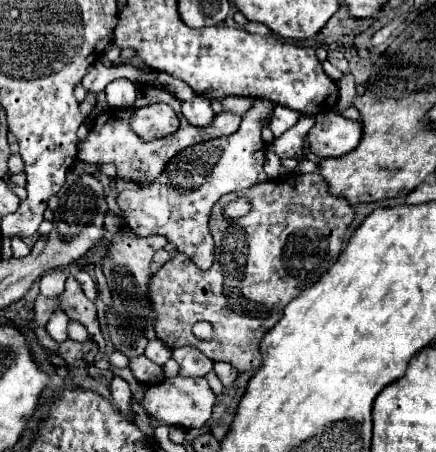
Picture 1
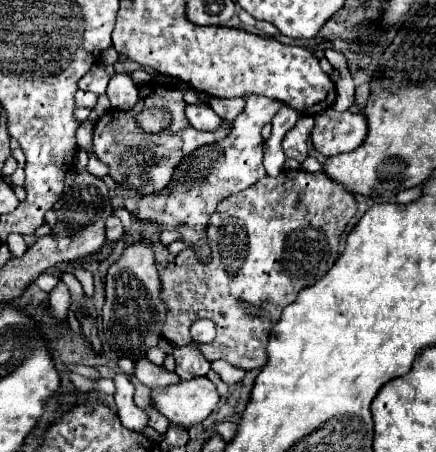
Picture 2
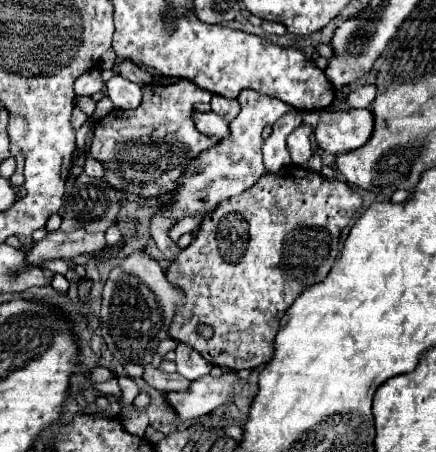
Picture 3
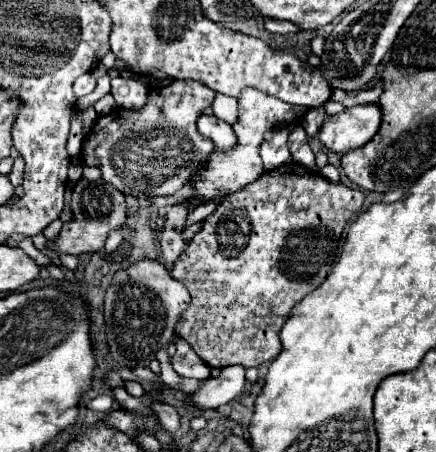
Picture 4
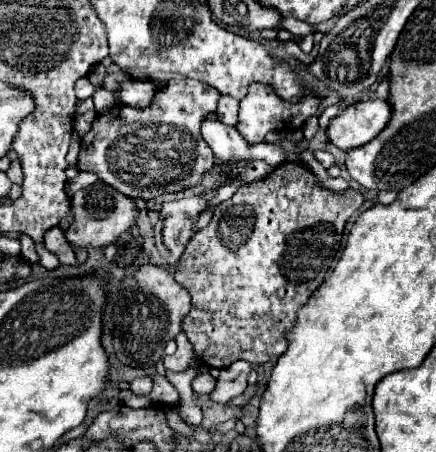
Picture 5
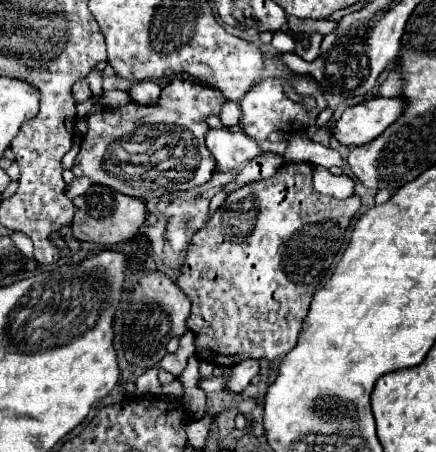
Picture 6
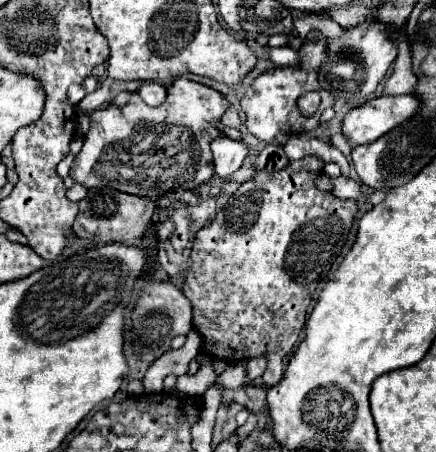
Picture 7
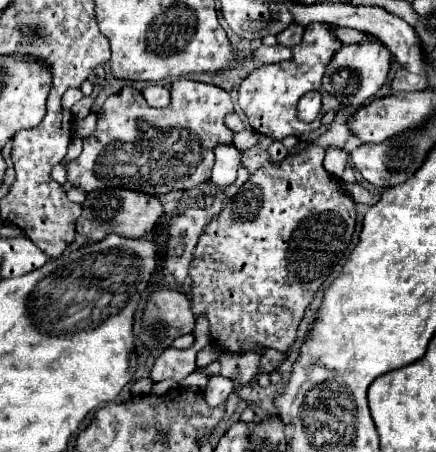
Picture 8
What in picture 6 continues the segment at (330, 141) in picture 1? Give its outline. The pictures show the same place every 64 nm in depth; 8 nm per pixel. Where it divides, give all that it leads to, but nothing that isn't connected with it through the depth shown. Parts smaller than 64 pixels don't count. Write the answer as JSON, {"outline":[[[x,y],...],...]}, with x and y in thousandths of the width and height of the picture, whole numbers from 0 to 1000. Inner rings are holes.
{"outline":[[[849,217],[789,243],[766,270],[761,301],[780,319],[844,319],[867,305],[904,265],[917,261],[927,221],[913,217]]]}

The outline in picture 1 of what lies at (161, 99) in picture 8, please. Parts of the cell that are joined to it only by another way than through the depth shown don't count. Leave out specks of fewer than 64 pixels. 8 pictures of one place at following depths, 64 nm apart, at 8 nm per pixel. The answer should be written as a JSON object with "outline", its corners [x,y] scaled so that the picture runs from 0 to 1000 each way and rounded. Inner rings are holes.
{"outline":[[[261,177],[248,186],[243,226],[252,239],[298,239],[312,217],[312,190],[294,177]]]}

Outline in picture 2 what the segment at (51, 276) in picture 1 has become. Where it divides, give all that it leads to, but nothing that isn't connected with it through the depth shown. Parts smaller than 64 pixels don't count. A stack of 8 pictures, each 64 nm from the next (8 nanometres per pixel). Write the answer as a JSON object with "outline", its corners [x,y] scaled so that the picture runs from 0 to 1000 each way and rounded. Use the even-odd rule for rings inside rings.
{"outline":[[[101,602],[101,606],[92,606],[87,615],[83,615],[83,624],[78,628],[87,628],[101,646],[119,646],[124,637],[128,637],[128,628],[138,624],[138,615],[133,611],[124,611],[124,606],[110,606],[110,602]]]}

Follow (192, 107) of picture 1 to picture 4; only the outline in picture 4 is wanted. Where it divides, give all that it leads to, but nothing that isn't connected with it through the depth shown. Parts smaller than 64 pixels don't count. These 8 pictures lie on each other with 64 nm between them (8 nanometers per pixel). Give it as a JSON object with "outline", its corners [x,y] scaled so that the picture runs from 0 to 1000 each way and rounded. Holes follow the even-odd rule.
{"outline":[[[459,257],[454,288],[463,301],[486,310],[495,319],[495,327],[505,327],[505,332],[523,332],[541,314],[541,296],[532,292],[532,279],[509,270],[495,257]]]}

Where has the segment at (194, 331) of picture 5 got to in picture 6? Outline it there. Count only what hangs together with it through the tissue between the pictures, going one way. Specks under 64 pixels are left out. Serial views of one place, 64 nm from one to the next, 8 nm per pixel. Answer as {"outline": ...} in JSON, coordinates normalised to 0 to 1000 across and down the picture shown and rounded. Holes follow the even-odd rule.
{"outline":[[[702,358],[647,363],[624,394],[532,425],[472,500],[440,522],[404,619],[440,668],[427,721],[445,735],[450,788],[500,810],[532,810],[541,796],[564,792],[628,801],[656,788],[679,765],[711,664],[739,633],[743,611],[752,611],[784,549],[789,513],[821,460],[826,438],[817,429],[794,442],[729,429],[716,412],[716,367]]]}

